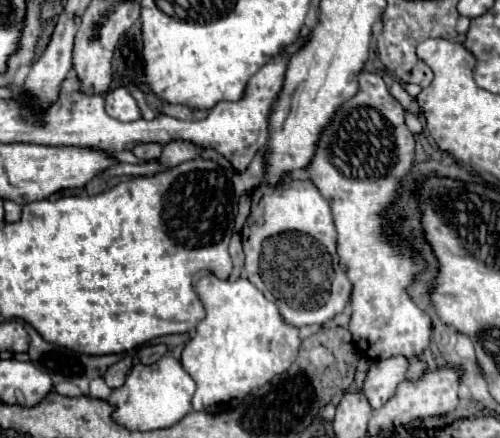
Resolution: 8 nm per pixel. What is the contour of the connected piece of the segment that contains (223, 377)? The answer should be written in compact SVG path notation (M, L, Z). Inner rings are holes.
M206 274L196 282L196 294L198 294L200 302L204 304L206 316L196 326L196 334L184 346L182 358L180 358L184 370L196 382L196 394L192 398L192 408L196 412L206 412L210 406L228 402L232 398L242 400L252 390L264 386L274 376L278 376L290 368L290 364L294 362L298 348L300 348L298 328L288 326L280 318L276 304L266 300L264 294L260 294L260 290L256 290L256 286L250 280L236 278L234 282L230 282L230 280L220 280L214 274Z

